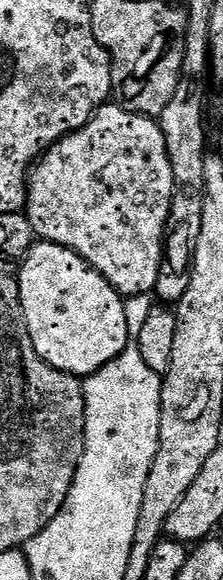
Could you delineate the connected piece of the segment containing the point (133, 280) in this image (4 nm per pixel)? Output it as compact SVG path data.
M108 102L96 110L84 128L70 132L53 147L47 149L32 167L27 182L27 206L25 215L31 224L31 231L40 241L48 244L60 244L72 248L78 256L115 287L119 295L145 296L154 293L157 286L157 274L163 261L163 241L167 235L167 219L173 198L173 166L169 166L169 154L165 150L165 134L161 134L158 123L152 117L142 116L119 107L118 103Z

